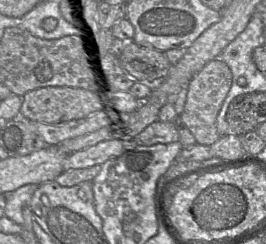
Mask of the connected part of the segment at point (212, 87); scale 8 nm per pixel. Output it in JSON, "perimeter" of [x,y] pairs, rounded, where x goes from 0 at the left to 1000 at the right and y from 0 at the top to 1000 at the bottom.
{"perimeter":[[[831,242],[782,254],[711,336],[699,422],[669,480],[729,553],[744,590],[793,598],[827,566],[812,484],[868,348],[868,287]]]}

